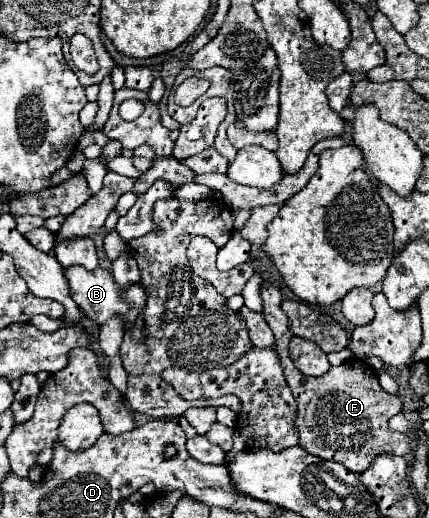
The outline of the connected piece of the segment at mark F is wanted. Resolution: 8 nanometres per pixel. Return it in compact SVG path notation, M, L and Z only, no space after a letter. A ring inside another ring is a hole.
M262 282L260 298L264 306L264 320L276 338L276 352L280 356L286 382L298 400L296 428L300 430L300 446L312 456L340 462L354 474L362 474L382 452L404 456L410 450L412 438L388 428L388 404L392 404L392 396L376 390L380 388L380 382L374 368L364 360L350 358L338 368L330 368L326 374L322 374L322 378L306 378L290 360L288 342L292 332L288 330L288 318L280 308L280 288L270 282Z

